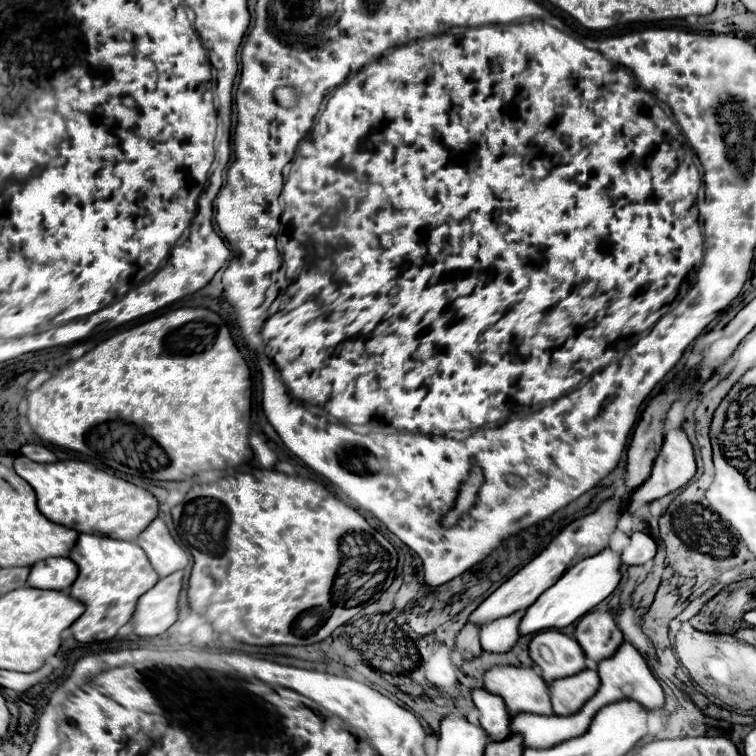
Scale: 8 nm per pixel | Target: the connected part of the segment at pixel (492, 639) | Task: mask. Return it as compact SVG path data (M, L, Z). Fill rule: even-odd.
M518 611L510 617L496 619L480 629L480 645L486 653L506 653L518 641L518 623L524 611Z

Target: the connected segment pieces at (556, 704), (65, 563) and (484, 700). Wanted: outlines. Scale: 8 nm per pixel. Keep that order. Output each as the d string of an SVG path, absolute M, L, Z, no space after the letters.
M584 669L572 677L550 683L550 699L554 715L568 717L582 709L582 705L598 691L600 677L596 669Z
M48 557L30 567L28 585L36 589L54 589L62 591L76 581L76 563L68 557Z
M474 689L472 691L474 705L480 711L480 727L486 731L486 735L492 741L504 741L508 735L508 713L504 707L504 701L486 689Z

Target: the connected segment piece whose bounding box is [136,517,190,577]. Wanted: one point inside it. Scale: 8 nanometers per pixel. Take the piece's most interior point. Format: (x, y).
(166, 556)

